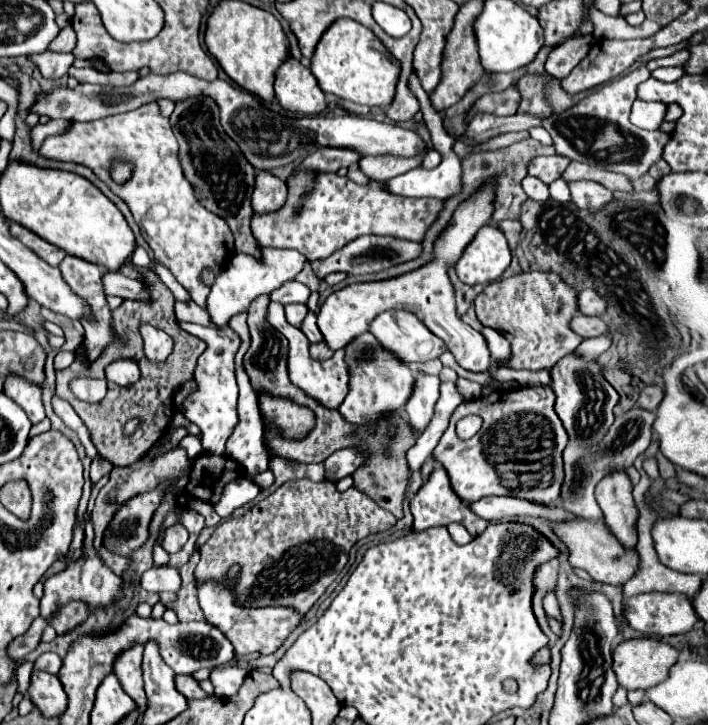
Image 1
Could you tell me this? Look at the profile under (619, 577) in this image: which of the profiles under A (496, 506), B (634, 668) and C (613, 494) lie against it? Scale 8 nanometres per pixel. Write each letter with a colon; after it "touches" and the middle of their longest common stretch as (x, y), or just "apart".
A: touches (563, 520)
B: apart
C: touches (615, 537)

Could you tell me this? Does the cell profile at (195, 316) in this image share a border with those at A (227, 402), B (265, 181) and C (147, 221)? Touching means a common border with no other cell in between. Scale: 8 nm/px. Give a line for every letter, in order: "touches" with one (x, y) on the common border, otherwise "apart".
A: touches (196, 323)
B: apart
C: touches (197, 304)

